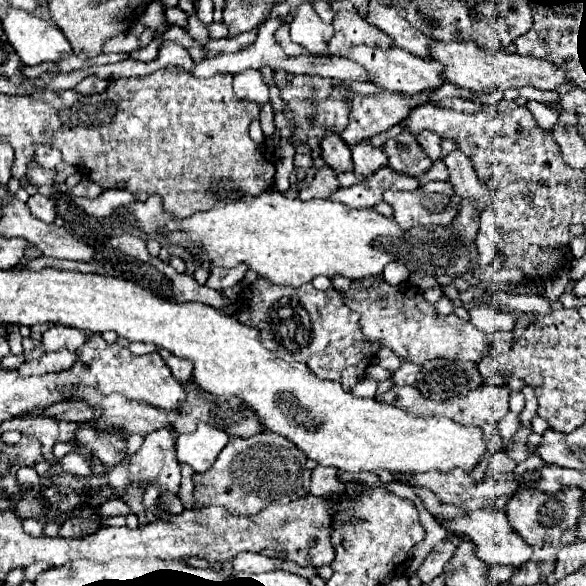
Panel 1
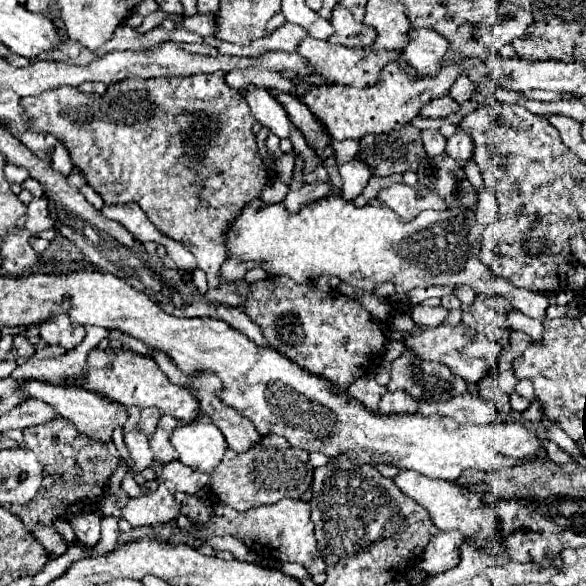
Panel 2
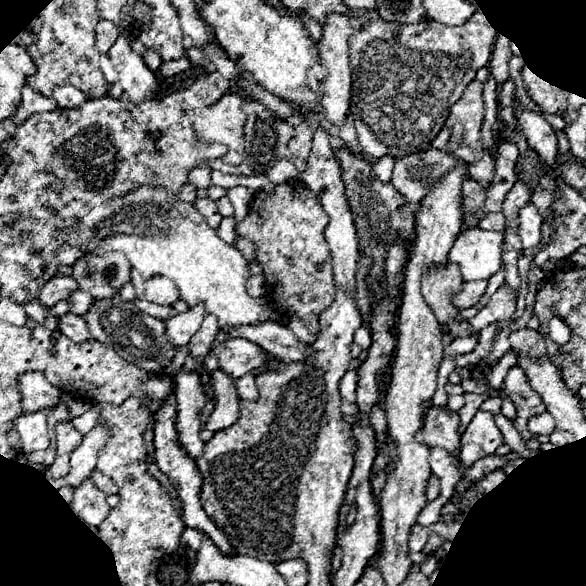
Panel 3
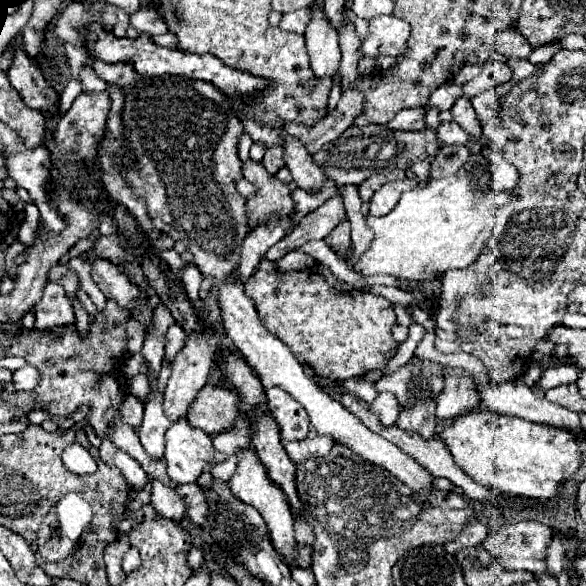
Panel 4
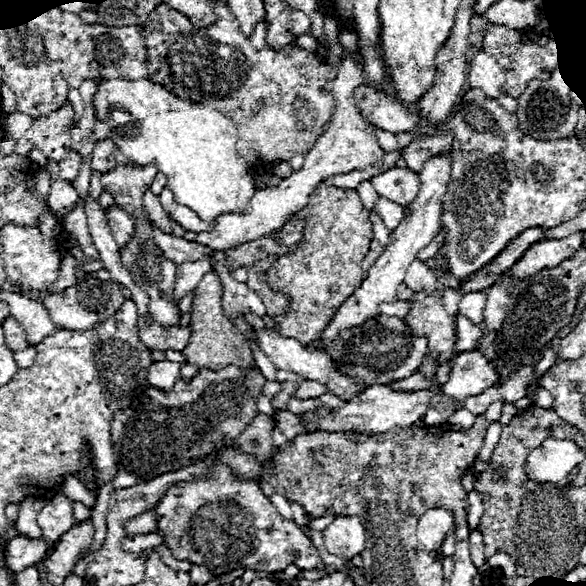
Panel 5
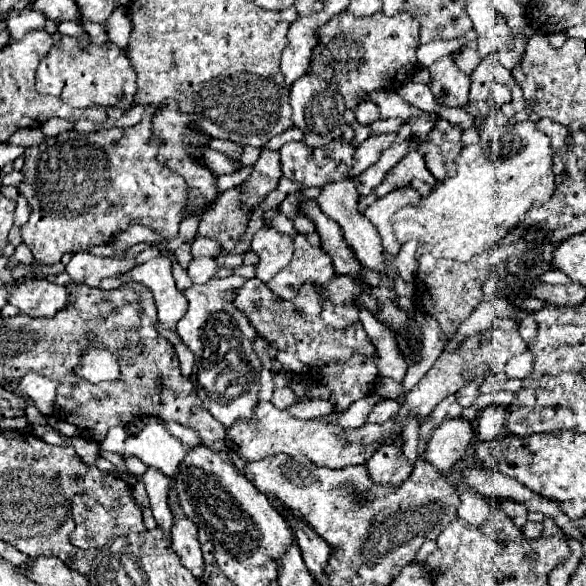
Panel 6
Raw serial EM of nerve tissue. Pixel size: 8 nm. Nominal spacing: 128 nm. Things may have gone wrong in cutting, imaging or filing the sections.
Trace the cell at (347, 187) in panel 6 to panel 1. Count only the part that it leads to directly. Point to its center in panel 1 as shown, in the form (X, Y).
(249, 86)

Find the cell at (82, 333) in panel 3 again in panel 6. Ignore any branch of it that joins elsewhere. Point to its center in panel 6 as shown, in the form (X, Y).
(365, 156)

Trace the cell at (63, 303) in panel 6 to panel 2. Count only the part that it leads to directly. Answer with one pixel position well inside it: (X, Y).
(58, 330)

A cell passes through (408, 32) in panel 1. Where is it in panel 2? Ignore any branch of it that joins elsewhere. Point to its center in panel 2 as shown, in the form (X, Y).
(388, 19)

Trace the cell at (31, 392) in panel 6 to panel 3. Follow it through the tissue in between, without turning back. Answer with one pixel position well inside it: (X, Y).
(543, 423)

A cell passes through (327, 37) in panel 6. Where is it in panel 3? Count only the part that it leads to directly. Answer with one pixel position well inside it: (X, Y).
(37, 393)

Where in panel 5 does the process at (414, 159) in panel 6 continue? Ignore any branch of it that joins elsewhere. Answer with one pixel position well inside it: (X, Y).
(159, 217)

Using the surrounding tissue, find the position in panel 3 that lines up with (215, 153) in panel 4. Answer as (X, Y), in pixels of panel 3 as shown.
(250, 447)

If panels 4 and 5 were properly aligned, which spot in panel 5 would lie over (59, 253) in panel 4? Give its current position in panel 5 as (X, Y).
(296, 530)

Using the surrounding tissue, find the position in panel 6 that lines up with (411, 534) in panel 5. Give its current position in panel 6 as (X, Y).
(35, 366)

